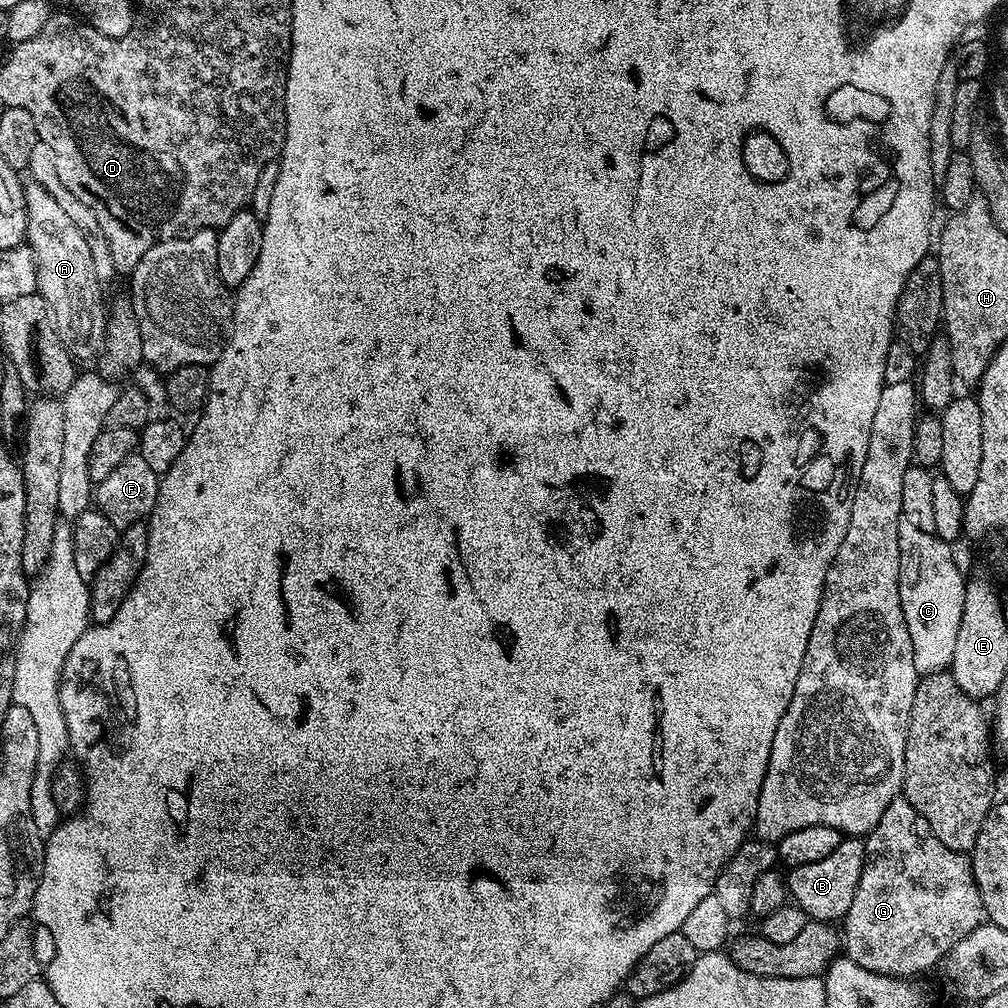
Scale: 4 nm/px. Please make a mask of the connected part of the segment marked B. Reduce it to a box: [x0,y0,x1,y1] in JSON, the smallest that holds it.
[786,838,864,922]

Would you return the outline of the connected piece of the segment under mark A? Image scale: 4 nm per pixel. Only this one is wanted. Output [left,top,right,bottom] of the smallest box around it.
[24,182,106,362]

